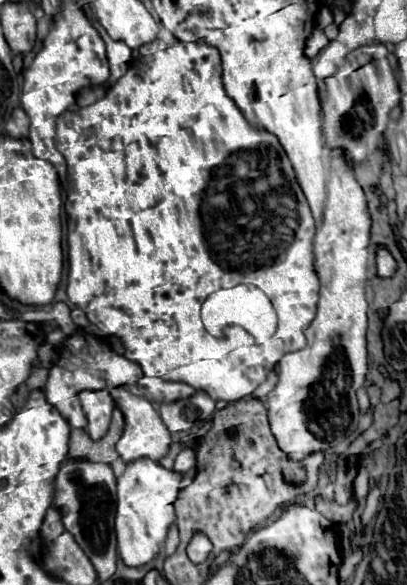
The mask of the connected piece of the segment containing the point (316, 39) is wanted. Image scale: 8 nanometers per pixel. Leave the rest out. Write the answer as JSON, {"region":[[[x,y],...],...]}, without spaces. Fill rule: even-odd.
{"region":[[[315,29],[311,35],[309,35],[309,39],[305,41],[305,55],[309,57],[309,59],[313,59],[325,45],[329,43],[329,39],[325,37],[325,33],[321,31],[321,29]]]}

